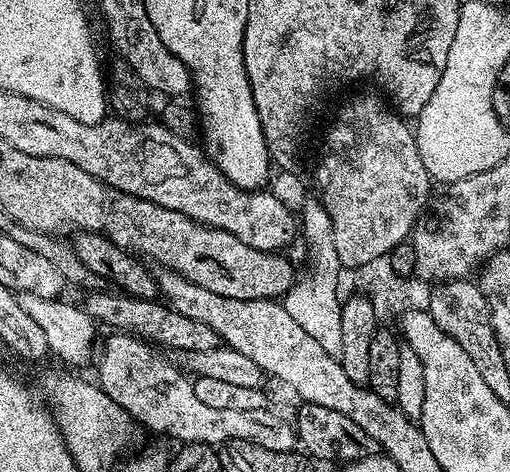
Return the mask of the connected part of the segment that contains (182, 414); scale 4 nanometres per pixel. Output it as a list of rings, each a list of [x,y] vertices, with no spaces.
[[[111,334],[111,337],[103,344],[103,353],[98,353],[99,377],[97,383],[109,398],[130,413],[132,419],[138,420],[147,428],[152,428],[155,432],[164,432],[167,436],[179,440],[183,444],[209,444],[220,446],[219,444],[230,445],[232,442],[242,442],[245,444],[256,444],[272,454],[291,454],[297,448],[297,433],[290,423],[287,424],[278,416],[271,412],[270,407],[261,410],[220,410],[213,406],[200,402],[195,393],[194,383],[178,367],[162,360],[156,349],[145,343],[133,334]]]

